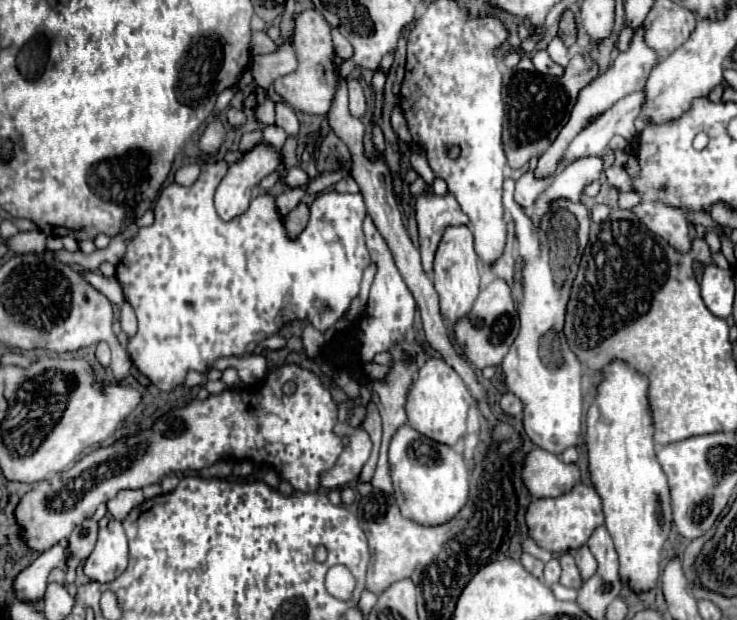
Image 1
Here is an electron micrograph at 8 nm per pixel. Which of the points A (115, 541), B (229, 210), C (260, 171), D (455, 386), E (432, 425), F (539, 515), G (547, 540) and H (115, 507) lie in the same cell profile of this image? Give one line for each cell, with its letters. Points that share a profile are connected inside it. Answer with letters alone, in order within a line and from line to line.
A
B C
D E
F G
H

